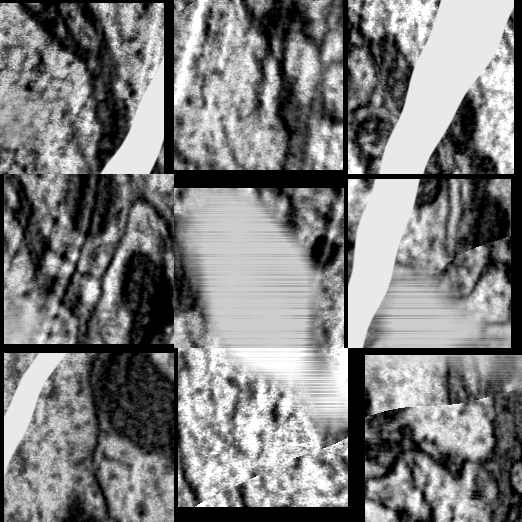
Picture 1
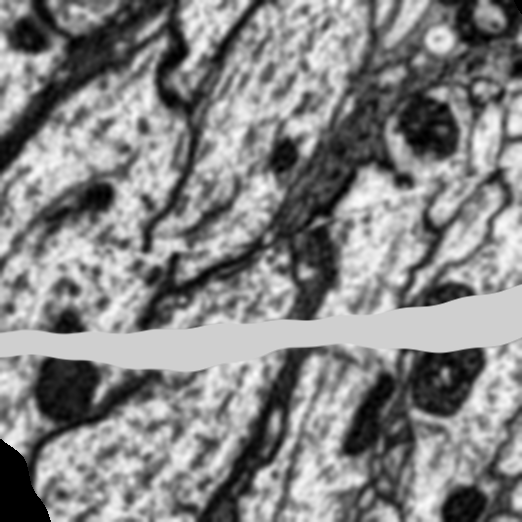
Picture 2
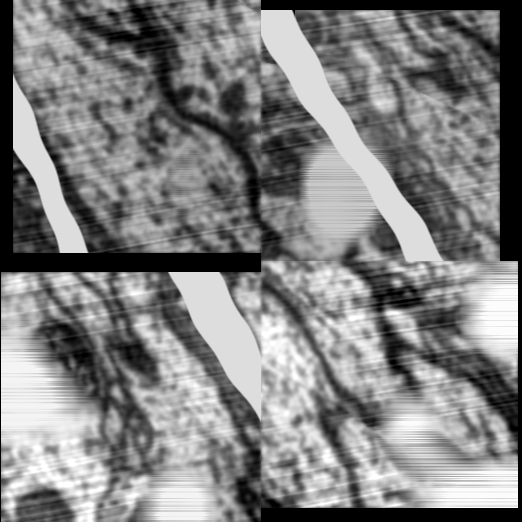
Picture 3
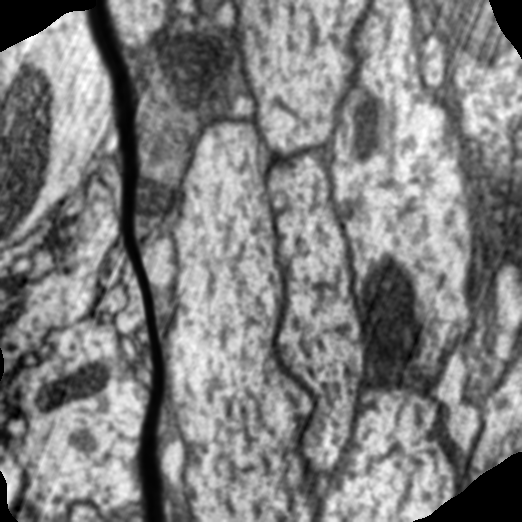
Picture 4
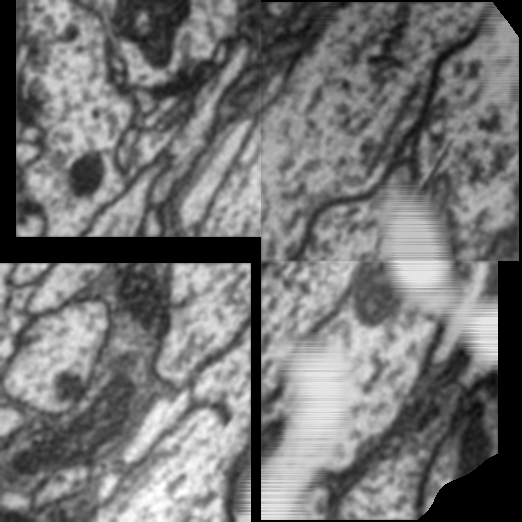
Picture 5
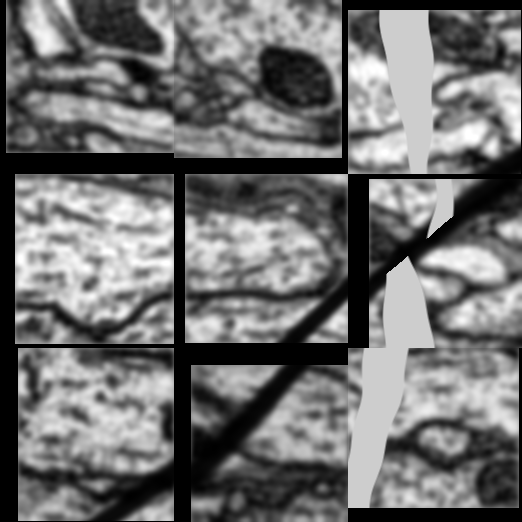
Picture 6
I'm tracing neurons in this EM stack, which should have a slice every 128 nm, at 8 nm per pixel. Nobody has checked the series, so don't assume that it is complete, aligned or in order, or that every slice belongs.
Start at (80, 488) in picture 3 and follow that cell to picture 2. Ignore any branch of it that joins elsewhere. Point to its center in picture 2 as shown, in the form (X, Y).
(471, 379)

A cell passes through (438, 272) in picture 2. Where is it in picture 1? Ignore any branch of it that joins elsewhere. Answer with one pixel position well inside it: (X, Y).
(397, 492)

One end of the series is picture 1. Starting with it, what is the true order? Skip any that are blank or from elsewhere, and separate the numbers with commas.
1, 2, 3, 6, 5, 4

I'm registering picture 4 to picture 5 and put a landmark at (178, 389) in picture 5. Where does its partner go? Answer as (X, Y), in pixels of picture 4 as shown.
(244, 138)

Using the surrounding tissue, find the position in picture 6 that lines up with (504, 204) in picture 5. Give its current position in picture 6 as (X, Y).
(91, 436)

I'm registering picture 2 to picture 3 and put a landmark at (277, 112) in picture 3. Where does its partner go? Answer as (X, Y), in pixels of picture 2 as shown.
(435, 82)

